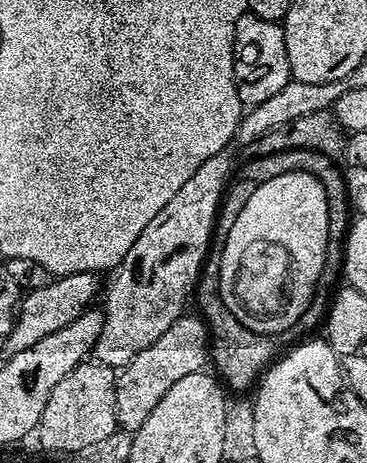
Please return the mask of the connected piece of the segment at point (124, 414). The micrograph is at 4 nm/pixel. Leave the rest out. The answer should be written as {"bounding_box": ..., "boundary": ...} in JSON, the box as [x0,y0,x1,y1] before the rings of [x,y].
{"bounding_box":[114,316,209,432],"boundary":[[[185,316],[174,320],[174,324],[170,324],[170,328],[150,344],[150,348],[142,348],[142,352],[138,352],[138,356],[134,356],[134,360],[117,373],[114,392],[117,427],[129,432],[142,428],[142,424],[146,424],[146,416],[154,412],[158,400],[170,392],[170,387],[186,376],[201,373],[209,358],[208,327],[203,318]]]}

